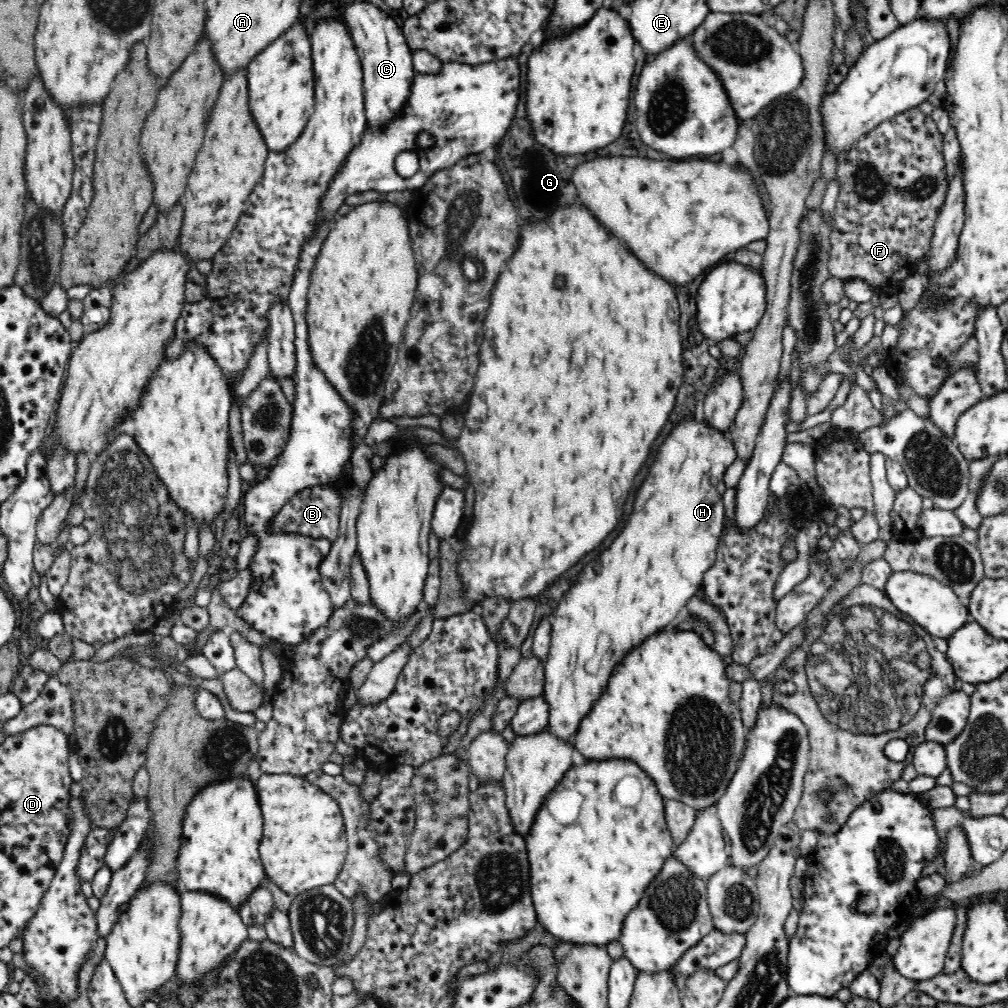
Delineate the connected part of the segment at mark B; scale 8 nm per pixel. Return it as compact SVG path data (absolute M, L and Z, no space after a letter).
M332 486L306 487L293 494L273 517L275 532L292 532L313 539L325 538L330 544L336 544L340 537L340 511L342 493Z

